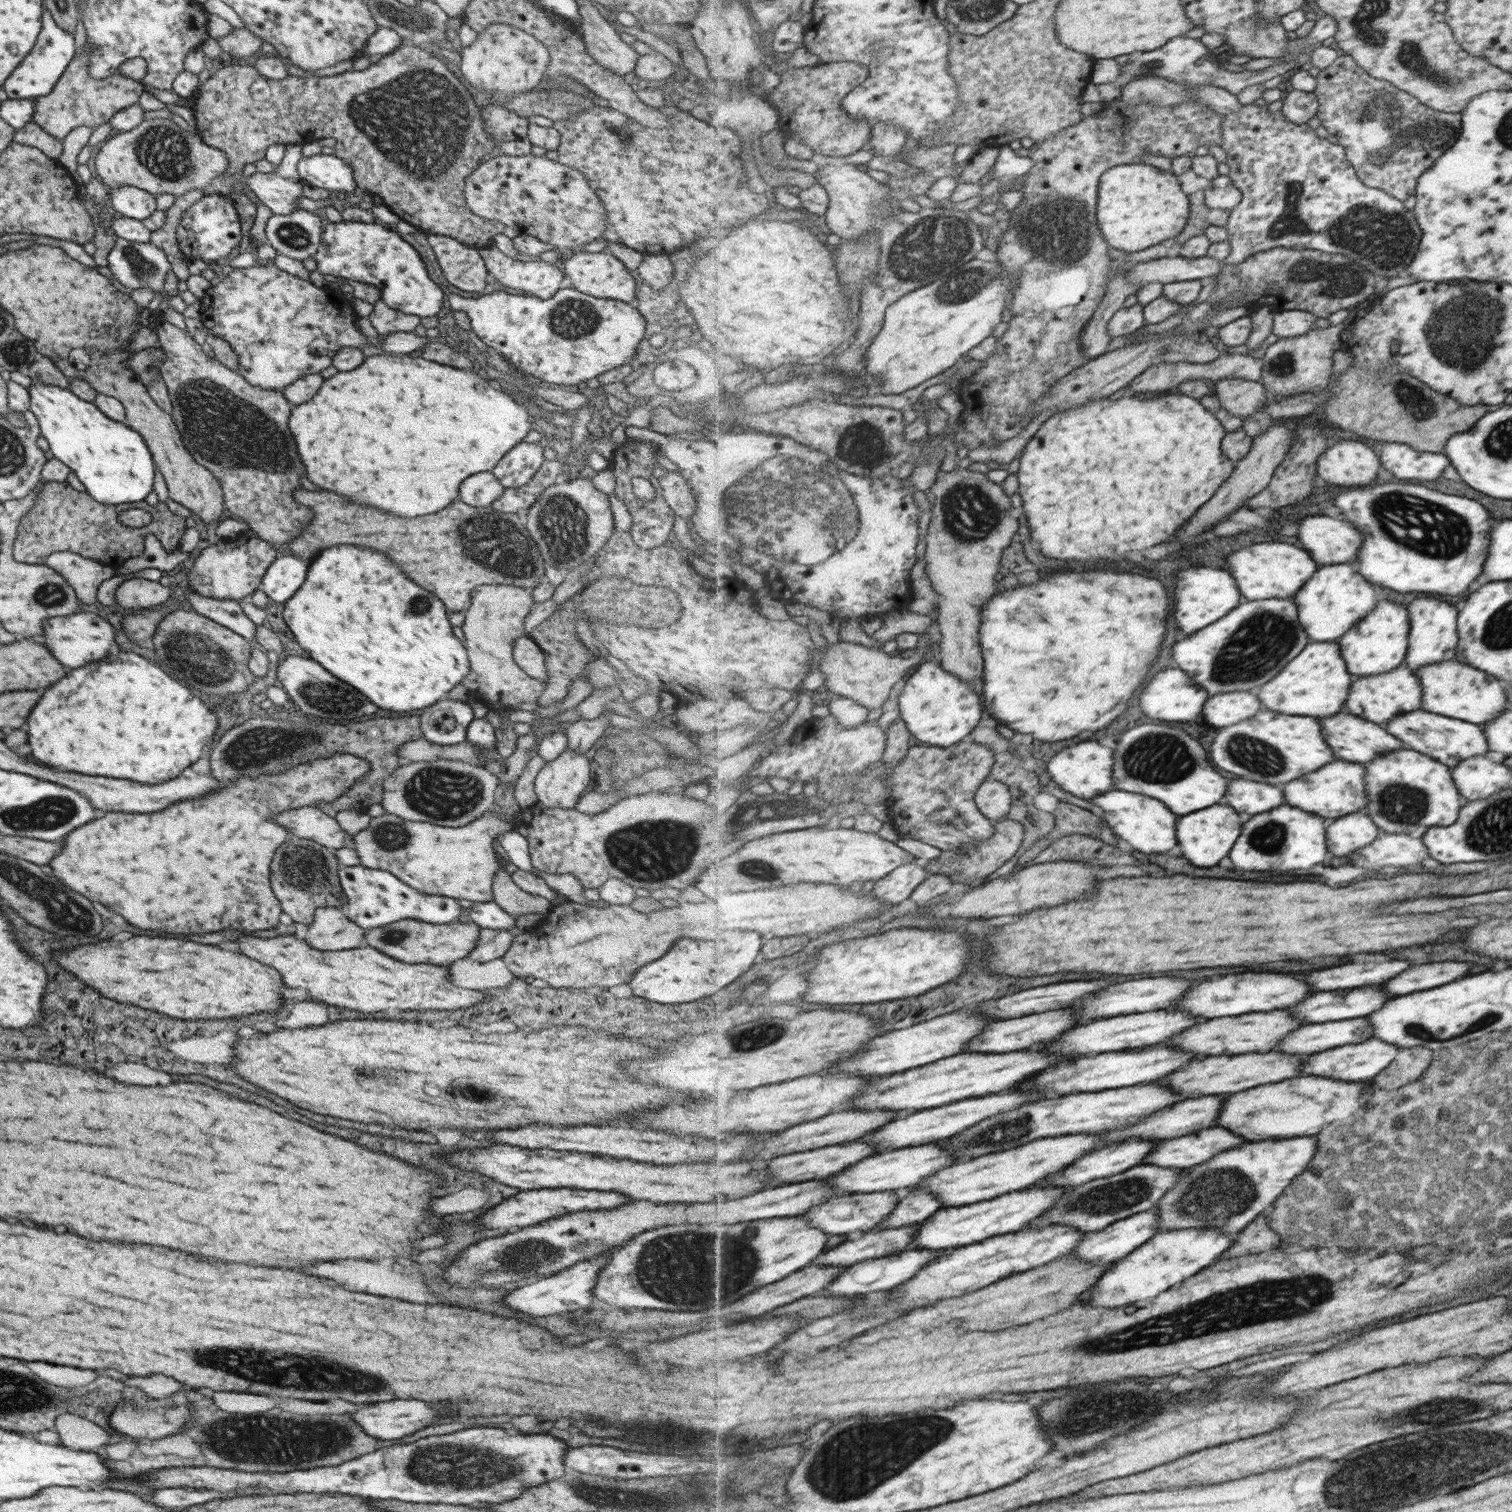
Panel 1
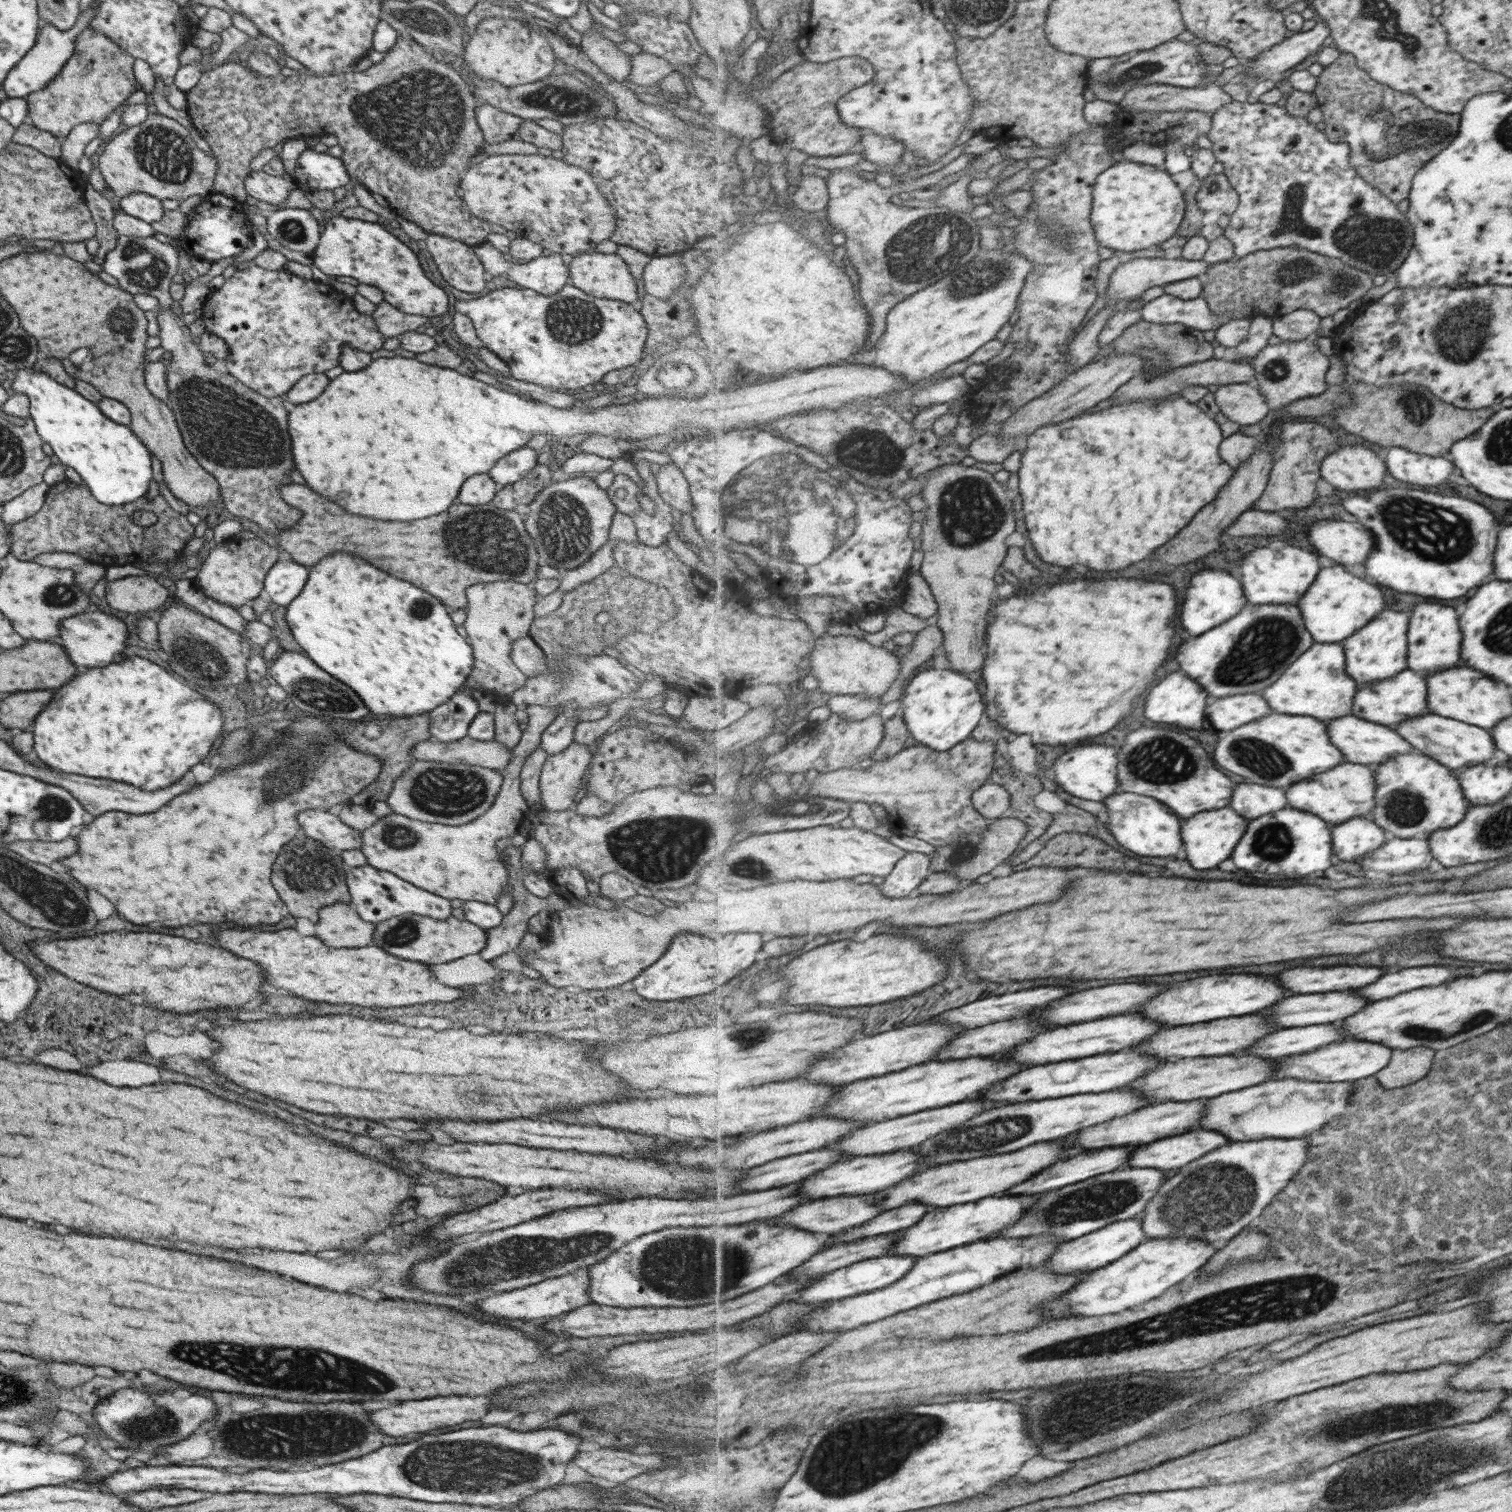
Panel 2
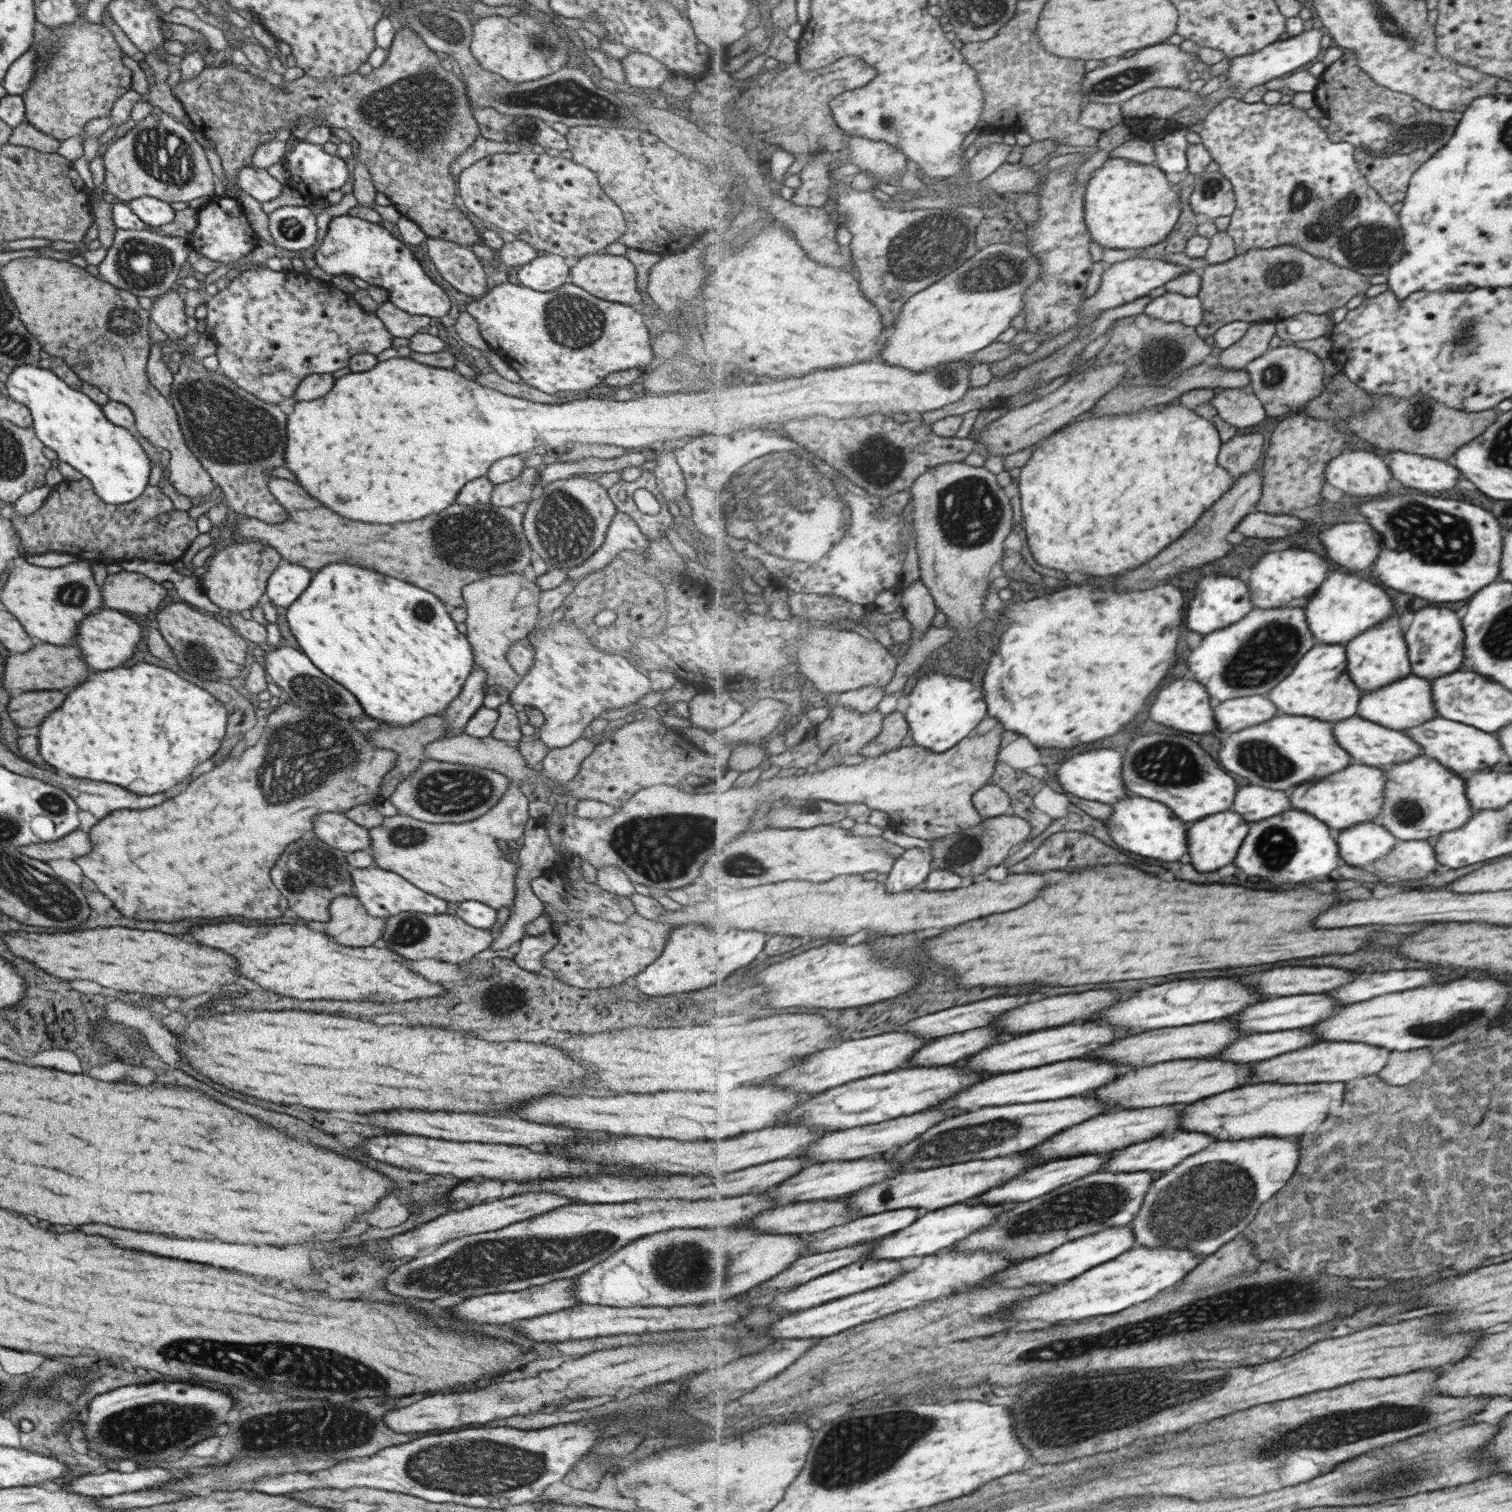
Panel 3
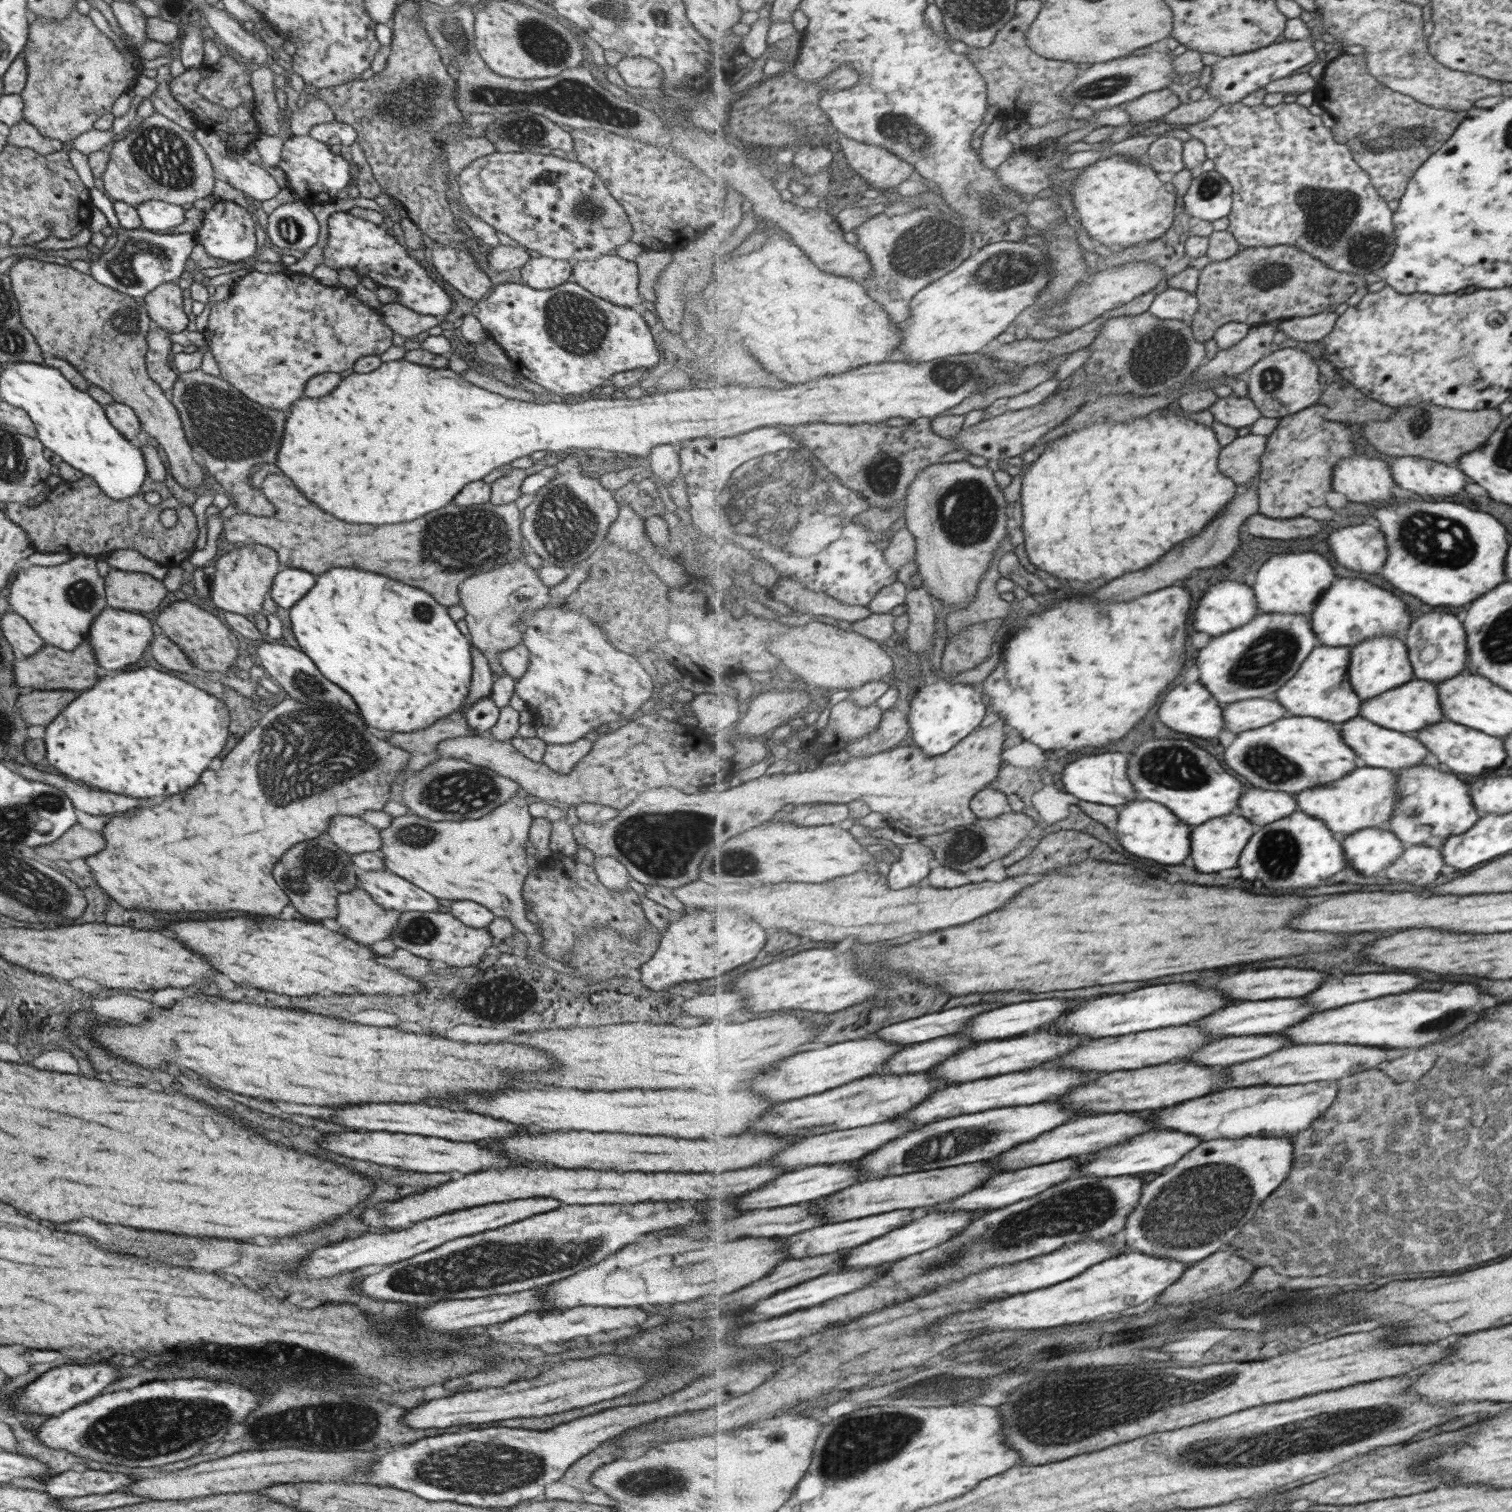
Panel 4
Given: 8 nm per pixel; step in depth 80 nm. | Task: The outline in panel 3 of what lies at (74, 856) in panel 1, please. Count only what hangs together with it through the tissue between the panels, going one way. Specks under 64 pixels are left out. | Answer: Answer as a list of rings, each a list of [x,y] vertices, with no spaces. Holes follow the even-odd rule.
[[[291,702],[282,703],[267,715],[263,730],[253,746],[246,746],[237,756],[227,757],[209,772],[193,778],[181,794],[153,808],[115,809],[101,818],[89,830],[93,850],[75,858],[75,864],[79,864],[83,876],[95,882],[99,892],[105,894],[125,918],[133,918],[133,914],[133,920],[163,922],[189,916],[243,916],[249,920],[277,918],[288,914],[288,902],[271,884],[269,870],[285,846],[303,834],[312,834],[313,816],[316,814],[343,813],[358,804],[374,805],[379,798],[380,784],[396,765],[396,758],[396,752],[373,746],[363,734],[355,734],[349,719],[333,717],[326,710],[303,710],[295,708]]]

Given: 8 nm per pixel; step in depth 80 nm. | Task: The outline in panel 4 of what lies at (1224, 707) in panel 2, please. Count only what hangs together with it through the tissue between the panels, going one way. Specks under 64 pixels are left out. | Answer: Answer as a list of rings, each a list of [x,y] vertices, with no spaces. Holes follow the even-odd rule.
[[[1271,697],[1235,702],[1224,710],[1225,726],[1236,734],[1269,726],[1288,715],[1285,706],[1271,700]]]

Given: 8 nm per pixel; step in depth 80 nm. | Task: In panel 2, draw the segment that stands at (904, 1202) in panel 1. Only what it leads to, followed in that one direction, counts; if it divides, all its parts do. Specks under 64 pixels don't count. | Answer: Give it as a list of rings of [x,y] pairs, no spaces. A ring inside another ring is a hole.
[[[920,1202],[900,1206],[881,1213],[878,1217],[863,1224],[863,1226],[855,1226],[849,1232],[845,1230],[843,1236],[841,1234],[831,1236],[831,1240],[835,1238],[837,1242],[841,1242],[841,1240],[843,1242],[853,1242],[853,1240],[863,1240],[870,1236],[903,1231],[910,1226],[916,1225],[931,1210],[933,1210],[933,1206],[921,1204]]]

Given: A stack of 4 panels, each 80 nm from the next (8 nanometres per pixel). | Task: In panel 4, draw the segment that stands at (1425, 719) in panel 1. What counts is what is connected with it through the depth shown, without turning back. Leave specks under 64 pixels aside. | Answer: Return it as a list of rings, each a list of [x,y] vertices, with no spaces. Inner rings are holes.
[[[1437,722],[1433,726],[1425,726],[1425,730],[1419,730],[1415,738],[1421,738],[1425,746],[1429,746],[1429,752],[1437,758],[1437,762],[1445,764],[1443,769],[1449,768],[1448,772],[1455,774],[1481,774],[1483,770],[1497,768],[1505,760],[1505,751],[1501,738],[1493,738],[1483,734],[1483,731],[1471,730],[1461,724],[1453,722]]]

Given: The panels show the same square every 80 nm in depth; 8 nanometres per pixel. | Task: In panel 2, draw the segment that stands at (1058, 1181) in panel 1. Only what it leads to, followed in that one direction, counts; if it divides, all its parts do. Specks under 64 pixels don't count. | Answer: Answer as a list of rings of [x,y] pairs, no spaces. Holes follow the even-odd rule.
[[[1103,1148],[1099,1152],[1089,1152],[1085,1156],[1075,1156],[1065,1162],[1057,1162],[1057,1166],[1048,1166],[1044,1172],[1037,1174],[1029,1181],[1025,1181],[1021,1185],[1012,1186],[1001,1195],[1014,1195],[1014,1196],[1035,1196],[1037,1194],[1044,1195],[1046,1192],[1051,1192],[1069,1185],[1074,1185],[1084,1180],[1099,1176],[1100,1174],[1115,1172],[1117,1168],[1128,1166],[1127,1160],[1133,1154],[1131,1148]]]

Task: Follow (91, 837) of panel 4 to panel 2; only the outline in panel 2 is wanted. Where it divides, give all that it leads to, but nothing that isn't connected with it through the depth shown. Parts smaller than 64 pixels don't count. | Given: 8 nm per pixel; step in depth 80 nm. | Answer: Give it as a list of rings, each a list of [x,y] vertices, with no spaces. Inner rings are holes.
[[[71,836],[57,842],[14,840],[2,845],[27,860],[44,865],[49,865],[59,858],[67,858],[69,854],[75,854],[75,848],[77,848],[75,838]]]

